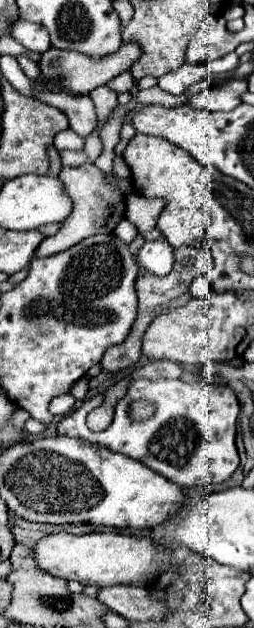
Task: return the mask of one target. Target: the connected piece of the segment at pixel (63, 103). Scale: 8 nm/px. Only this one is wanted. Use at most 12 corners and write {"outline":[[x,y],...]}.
{"outline":[[40,81],[34,97],[66,113],[80,137],[92,133],[98,121],[88,95],[52,93]]}

